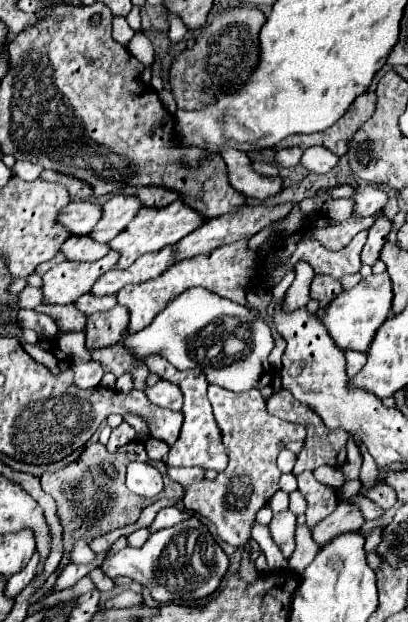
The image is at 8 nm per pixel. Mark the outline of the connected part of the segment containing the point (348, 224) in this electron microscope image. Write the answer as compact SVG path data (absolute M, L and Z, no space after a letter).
M364 217L364 219L348 219L348 221L344 221L344 223L332 223L332 225L326 225L326 227L314 227L314 231L308 231L308 235L312 237L312 239L316 239L318 243L322 243L326 249L330 249L330 251L340 251L342 247L346 247L350 241L352 241L352 237L356 235L356 233L360 233L362 229L368 229L370 227L370 223L372 223L374 219L372 217Z

